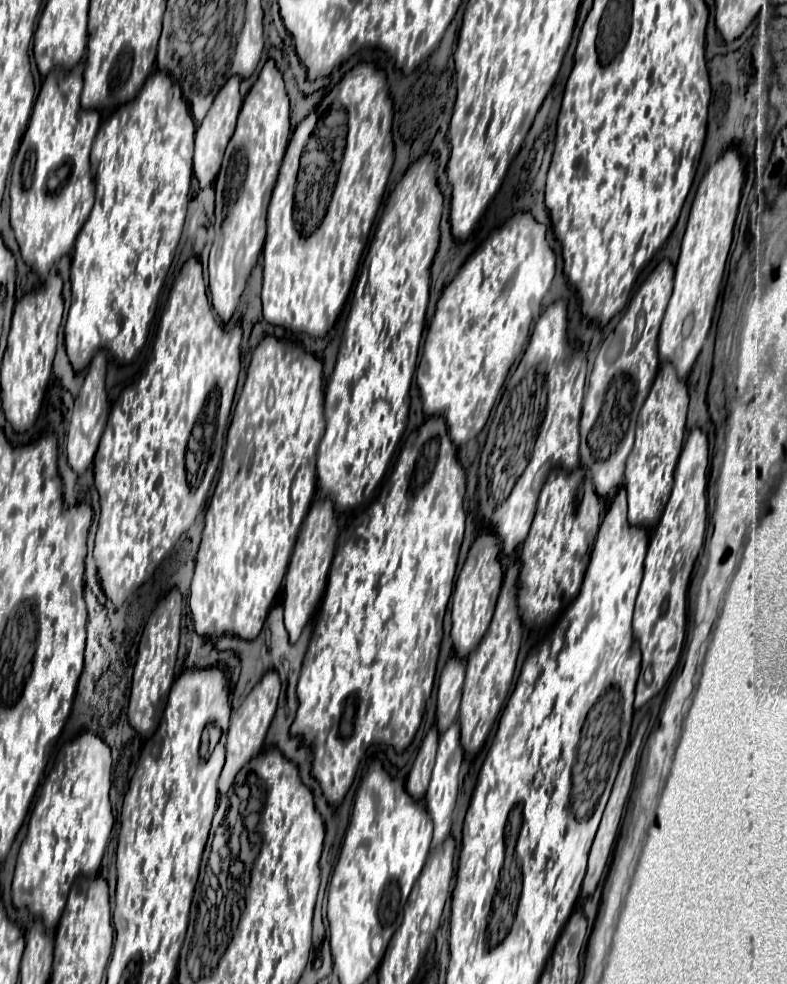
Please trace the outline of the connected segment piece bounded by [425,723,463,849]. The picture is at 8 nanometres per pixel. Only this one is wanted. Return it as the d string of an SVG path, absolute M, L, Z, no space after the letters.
M453 723L445 733L441 733L439 737L439 751L437 751L437 763L433 769L433 777L425 795L425 803L427 803L427 811L429 817L435 825L433 831L433 843L431 849L437 849L439 845L443 845L443 841L449 837L451 833L451 823L453 823L453 809L457 803L457 793L459 793L459 769L463 763L463 749L459 745L459 725Z

